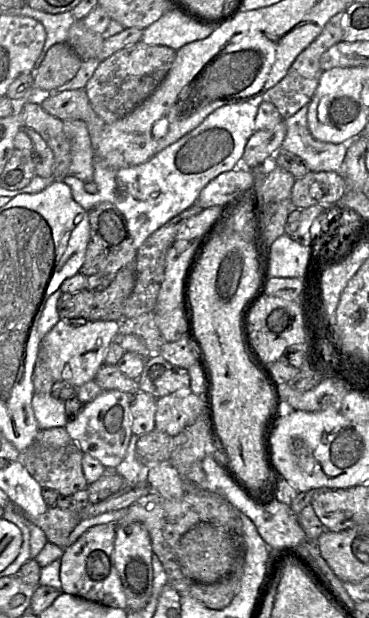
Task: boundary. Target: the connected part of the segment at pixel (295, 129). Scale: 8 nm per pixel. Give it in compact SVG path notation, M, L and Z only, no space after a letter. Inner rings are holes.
M309 104L303 106L291 117L284 119L287 132L281 149L301 157L309 171L341 173L348 144L323 142L314 138L308 127L308 110Z

